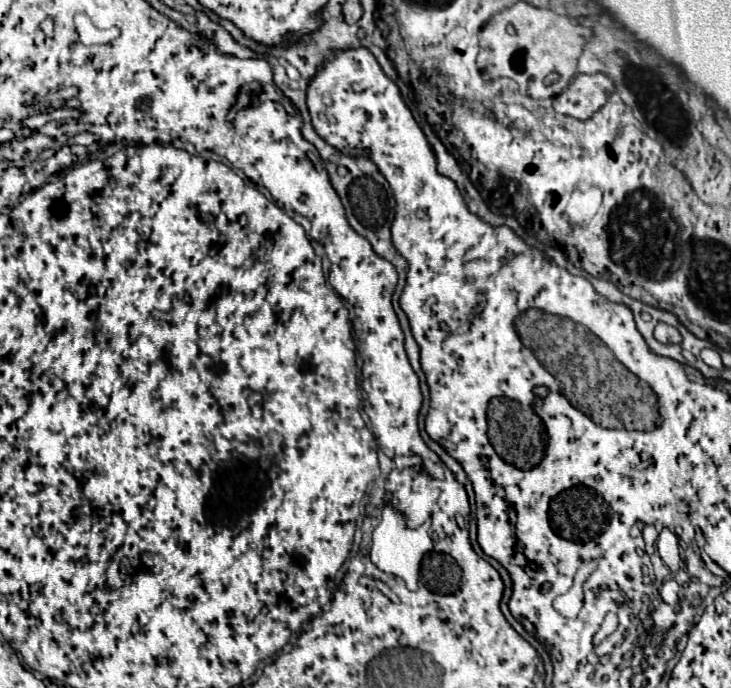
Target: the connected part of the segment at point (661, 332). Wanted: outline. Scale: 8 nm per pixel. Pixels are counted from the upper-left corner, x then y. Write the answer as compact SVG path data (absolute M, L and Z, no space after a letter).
M662 322L654 330L654 338L658 342L664 342L664 344L680 344L682 342L682 334L674 326L668 326Z

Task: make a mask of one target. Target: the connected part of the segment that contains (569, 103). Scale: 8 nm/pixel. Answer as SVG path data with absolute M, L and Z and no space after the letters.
M578 74L570 86L554 98L554 110L584 120L600 110L612 92L614 82L606 74Z

